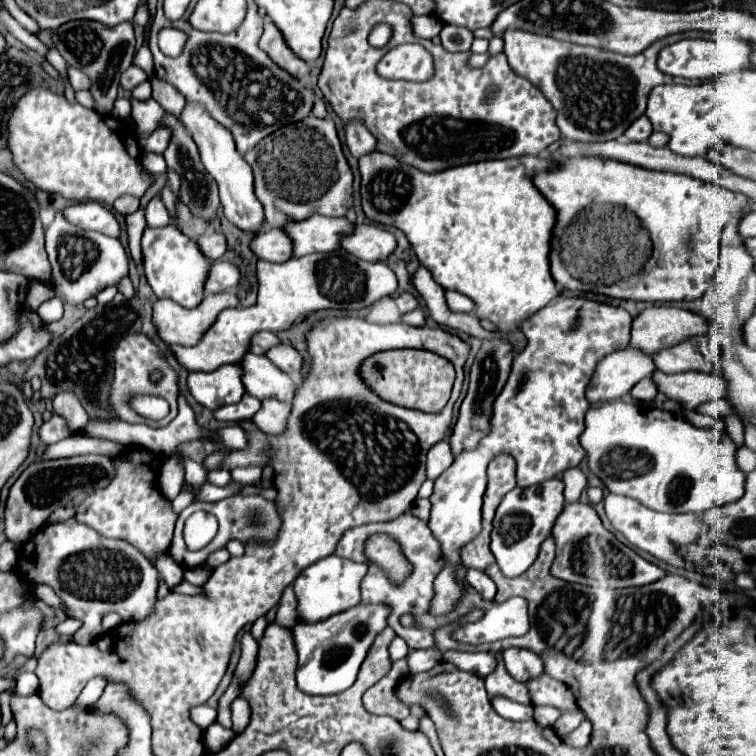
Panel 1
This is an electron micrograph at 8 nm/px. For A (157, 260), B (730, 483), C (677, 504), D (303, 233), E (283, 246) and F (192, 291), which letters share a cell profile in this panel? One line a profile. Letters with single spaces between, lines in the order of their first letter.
A F
B C
D
E

